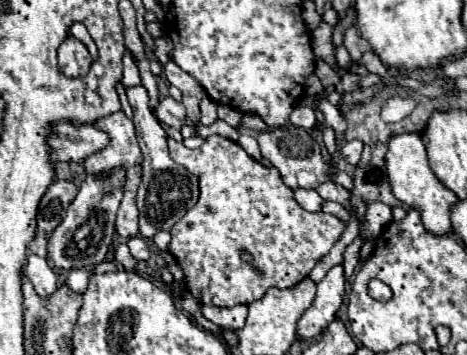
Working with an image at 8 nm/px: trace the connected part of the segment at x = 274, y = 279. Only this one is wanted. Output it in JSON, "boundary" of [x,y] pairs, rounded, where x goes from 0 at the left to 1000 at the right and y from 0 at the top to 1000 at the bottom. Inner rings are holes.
{"boundary":[[[454,377],[437,389],[428,417],[398,417],[398,411],[360,411],[364,445],[394,468],[403,485],[420,490],[428,507],[428,558],[415,586],[407,586],[373,642],[364,642],[364,715],[377,727],[377,744],[390,755],[398,777],[403,823],[433,856],[454,856],[471,868],[497,868],[505,856],[540,856],[557,845],[574,811],[617,811],[630,806],[638,789],[655,783],[672,744],[707,710],[719,676],[737,654],[737,625],[698,597],[655,597],[634,563],[630,541],[604,513],[595,479],[570,473],[544,445],[535,445],[518,411],[505,400]],[[518,710],[535,710],[544,744],[561,761],[552,777],[531,738],[514,721]]]}

